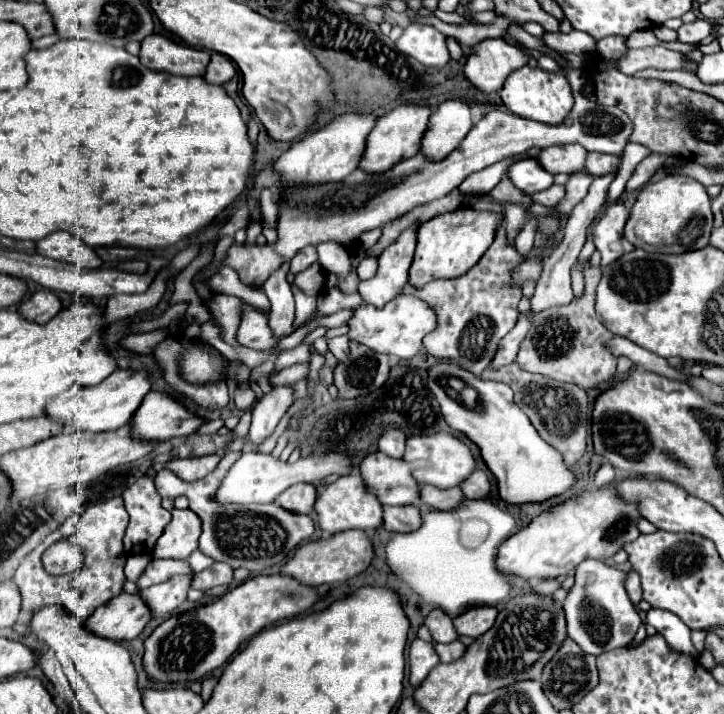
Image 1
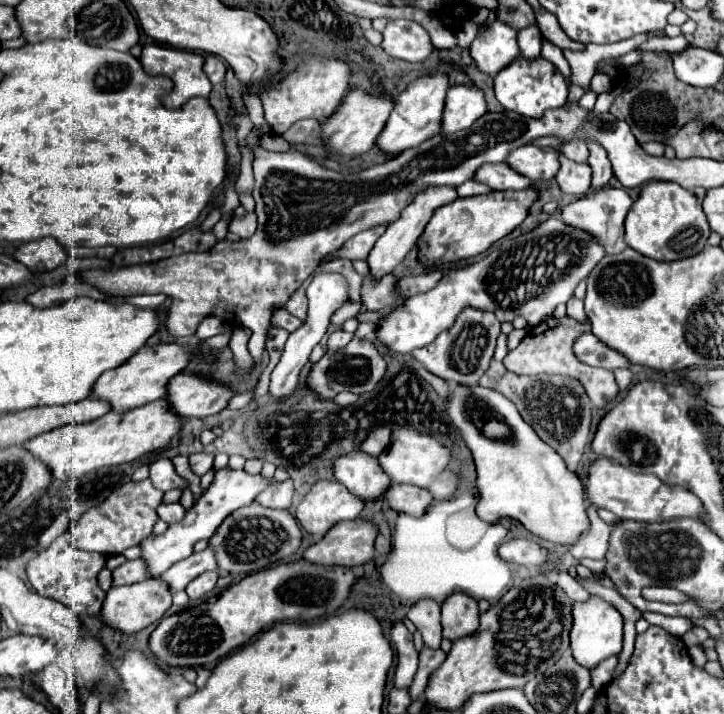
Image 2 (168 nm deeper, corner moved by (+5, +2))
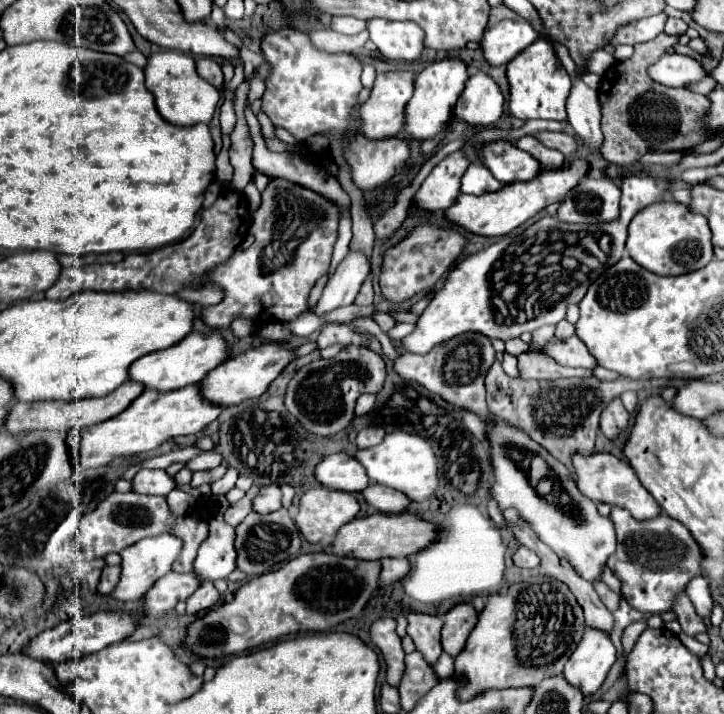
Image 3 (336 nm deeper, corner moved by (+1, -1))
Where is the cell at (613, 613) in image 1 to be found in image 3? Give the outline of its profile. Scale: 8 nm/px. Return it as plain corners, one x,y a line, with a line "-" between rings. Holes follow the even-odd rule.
587,627
583,639
579,641
579,647
567,661
563,675
571,685
577,685
583,695
591,695
601,687
615,659
617,649
611,637
603,635
603,631

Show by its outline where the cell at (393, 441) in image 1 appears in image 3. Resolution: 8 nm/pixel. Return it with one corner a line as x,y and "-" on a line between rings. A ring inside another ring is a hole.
367,427
357,435
357,447
359,449
367,449
367,447
375,447
383,441
385,431
379,427

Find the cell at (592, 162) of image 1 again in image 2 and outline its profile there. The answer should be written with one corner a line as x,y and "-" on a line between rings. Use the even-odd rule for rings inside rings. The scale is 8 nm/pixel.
569,140
561,144
561,152
565,158
575,160
575,162
587,162
587,156
589,156
589,150
583,140

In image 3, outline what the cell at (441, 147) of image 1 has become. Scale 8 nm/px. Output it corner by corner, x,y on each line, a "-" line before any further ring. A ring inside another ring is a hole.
475,73
465,83
455,105
455,117
471,127
487,127
503,115
503,103
497,83
485,73

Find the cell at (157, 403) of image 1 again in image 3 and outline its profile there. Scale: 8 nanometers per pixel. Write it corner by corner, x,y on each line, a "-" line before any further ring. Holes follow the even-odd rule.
269,343
269,345
261,345
255,349
249,349
245,353
241,353
239,357
227,359
225,363
221,363
219,367
211,369
199,383
199,393
203,395
203,399
207,403
213,403
217,407
231,407
231,405
239,405
247,399
255,399
259,395
263,395
269,387
269,383
287,367
287,363
293,359
293,351
287,345
277,345
277,343

